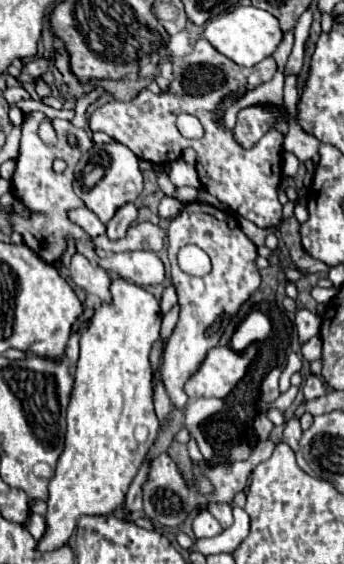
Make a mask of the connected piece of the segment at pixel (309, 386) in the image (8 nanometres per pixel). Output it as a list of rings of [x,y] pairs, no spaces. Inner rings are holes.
[[[309,375],[309,379],[303,385],[303,395],[309,399],[309,397],[321,397],[323,393],[325,393],[323,379],[315,377],[315,375]]]

